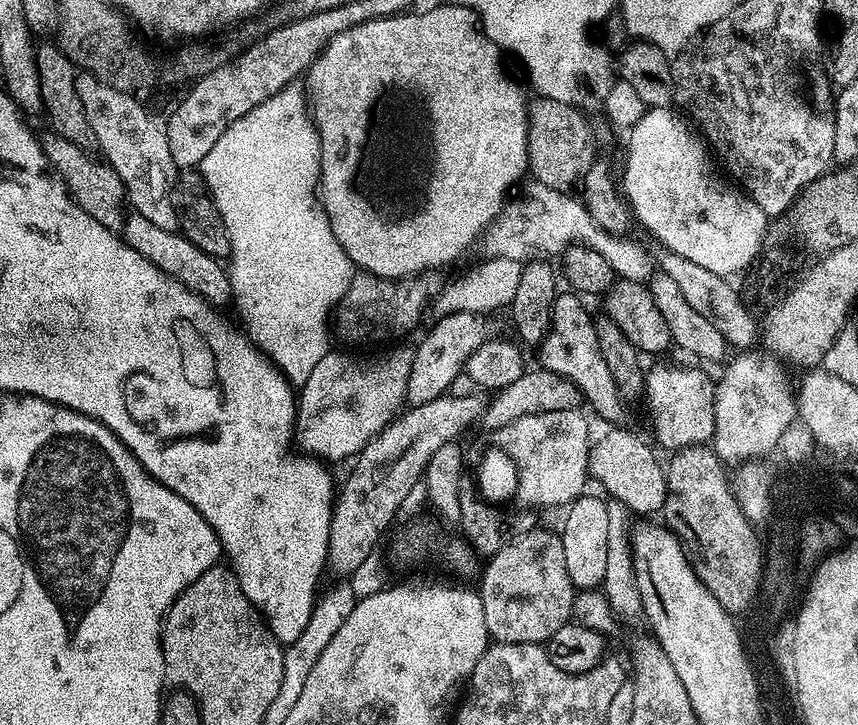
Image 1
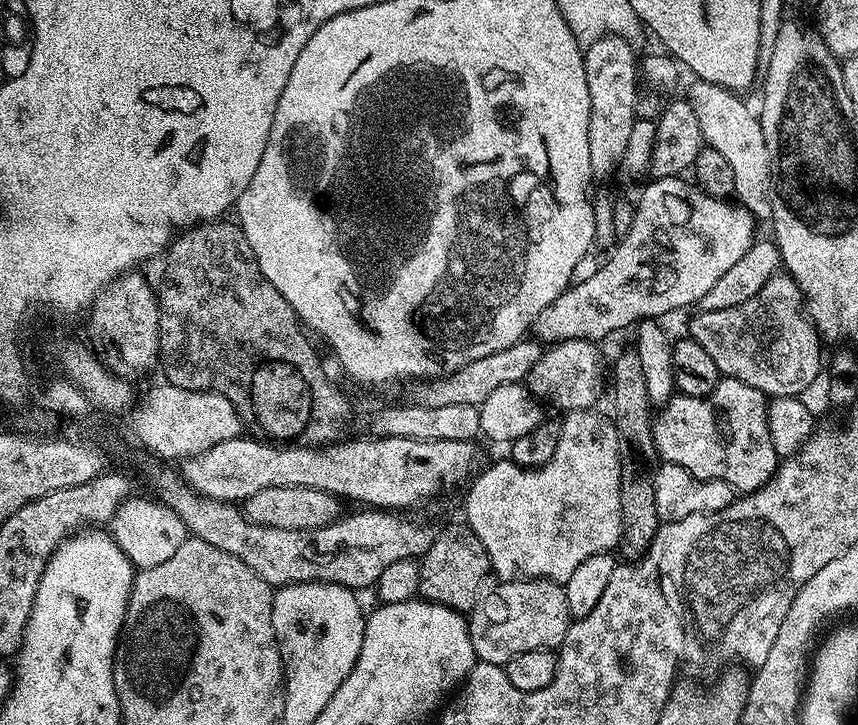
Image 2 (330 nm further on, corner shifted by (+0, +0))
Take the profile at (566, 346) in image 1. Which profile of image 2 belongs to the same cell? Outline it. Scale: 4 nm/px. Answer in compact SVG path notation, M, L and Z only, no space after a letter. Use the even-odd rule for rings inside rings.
M729 376L720 379L711 396L673 394L655 413L652 432L656 455L663 463L682 466L699 480L730 482L740 494L758 491L776 473L778 457L774 438L770 438L768 400L764 393L754 390L754 386L746 386L746 382L738 382Z

